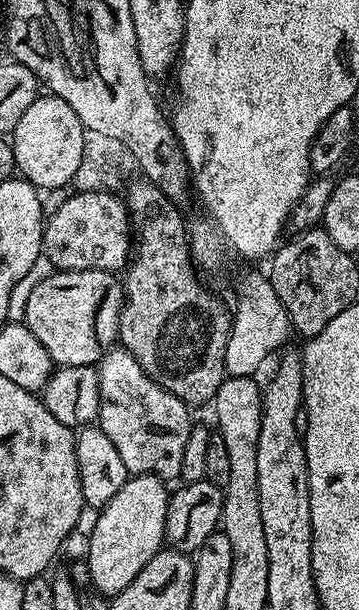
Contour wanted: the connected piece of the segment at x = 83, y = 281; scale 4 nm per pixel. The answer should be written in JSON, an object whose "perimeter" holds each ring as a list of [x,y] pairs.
{"perimeter":[[[57,270],[31,290],[23,323],[43,342],[43,350],[51,354],[54,365],[63,368],[96,365],[118,343],[122,303],[123,284],[114,273]]]}

